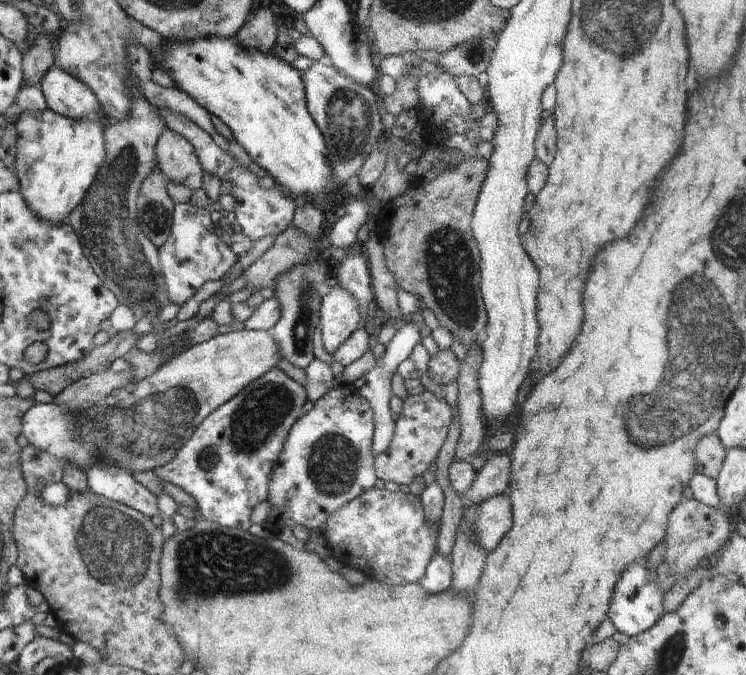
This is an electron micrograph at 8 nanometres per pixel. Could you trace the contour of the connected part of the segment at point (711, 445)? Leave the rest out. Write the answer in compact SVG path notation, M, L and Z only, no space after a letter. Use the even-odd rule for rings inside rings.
M708 434L696 445L696 473L716 480L724 464L727 449L715 434Z

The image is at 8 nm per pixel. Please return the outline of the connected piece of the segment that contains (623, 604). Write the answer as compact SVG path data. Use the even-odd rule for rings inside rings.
M648 557L640 562L634 562L628 570L625 570L618 580L614 588L614 594L610 601L608 608L608 616L614 623L616 630L626 634L626 636L634 636L648 630L654 626L663 613L664 592L660 592L660 585L658 581L658 574L656 570L652 572L648 564Z

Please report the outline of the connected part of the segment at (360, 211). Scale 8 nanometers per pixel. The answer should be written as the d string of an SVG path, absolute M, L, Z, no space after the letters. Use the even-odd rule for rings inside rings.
M347 196L345 203L346 213L332 226L330 242L336 248L349 250L357 243L356 233L366 223L368 215L368 204L362 198Z

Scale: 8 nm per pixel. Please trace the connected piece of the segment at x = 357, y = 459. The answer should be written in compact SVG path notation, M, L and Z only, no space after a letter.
M352 386L335 387L316 400L313 408L290 428L278 461L274 462L266 498L270 504L270 512L261 524L262 528L275 537L279 536L282 528L293 530L294 526L298 525L309 529L321 528L330 514L334 514L336 510L340 510L342 506L374 487L377 476L374 470L375 456L371 449L373 434L372 407Z

